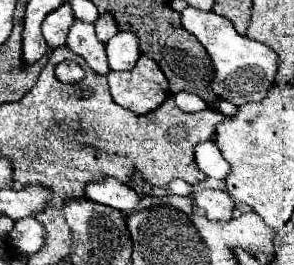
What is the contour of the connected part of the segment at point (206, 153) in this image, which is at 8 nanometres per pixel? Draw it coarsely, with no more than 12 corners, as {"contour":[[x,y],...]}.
{"contour":[[217,143],[195,149],[207,177],[225,179],[231,171]]}

